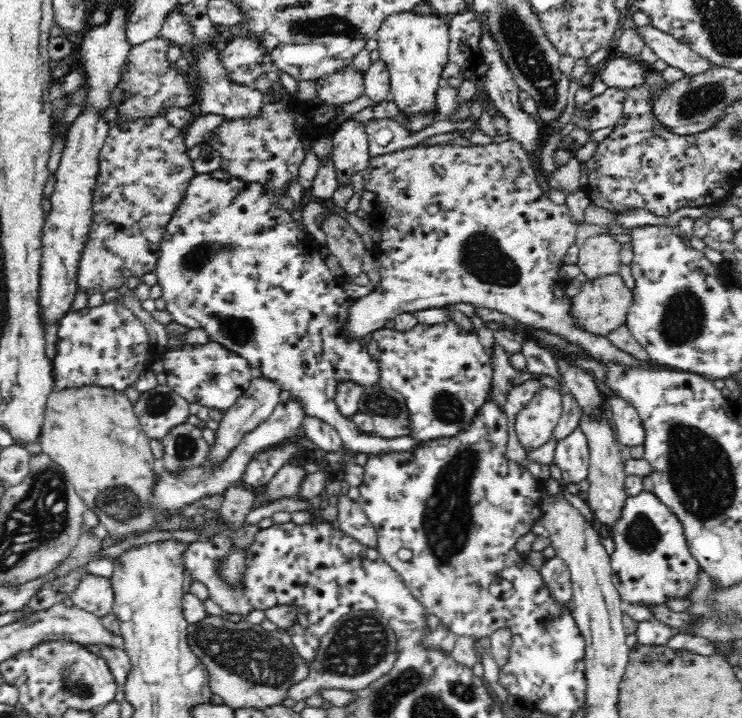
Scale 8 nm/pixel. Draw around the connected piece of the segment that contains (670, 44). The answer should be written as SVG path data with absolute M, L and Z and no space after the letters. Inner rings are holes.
M652 24L639 28L642 30L642 37L646 45L670 67L682 70L684 75L698 76L712 68L718 68L716 63L702 57L692 50L690 45L681 44L670 34L653 28Z

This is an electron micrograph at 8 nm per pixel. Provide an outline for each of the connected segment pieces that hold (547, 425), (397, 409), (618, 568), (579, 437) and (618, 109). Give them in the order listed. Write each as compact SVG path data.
M552 386L541 388L528 404L516 414L514 432L525 450L538 450L553 438L563 411L563 400L560 391Z
M364 383L359 412L373 418L375 429L372 434L384 438L408 436L406 424L408 409L404 395L387 385L370 387Z
M642 491L636 496L629 496L622 520L616 524L616 530L605 531L615 544L616 550L611 555L612 575L615 578L616 589L620 591L623 600L630 602L655 602L664 603L666 596L673 596L681 600L686 592L693 588L699 565L688 549L688 542L683 534L680 520L672 513L672 510L659 500L652 491Z
M577 426L557 441L553 460L561 469L565 484L580 484L590 468L590 447L587 433Z
M608 87L604 94L594 97L581 111L575 112L575 126L594 131L617 125L623 116L626 98L626 91Z

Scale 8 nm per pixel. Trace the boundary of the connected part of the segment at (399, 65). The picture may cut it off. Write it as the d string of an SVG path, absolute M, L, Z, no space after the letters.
M398 9L385 16L377 29L380 61L391 78L392 98L398 107L408 113L430 111L435 106L435 93L449 56L449 24L447 18L436 14L417 14L412 9Z

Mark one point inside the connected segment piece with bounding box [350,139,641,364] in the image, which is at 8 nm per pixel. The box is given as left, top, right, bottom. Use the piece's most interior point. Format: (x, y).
(457, 224)

